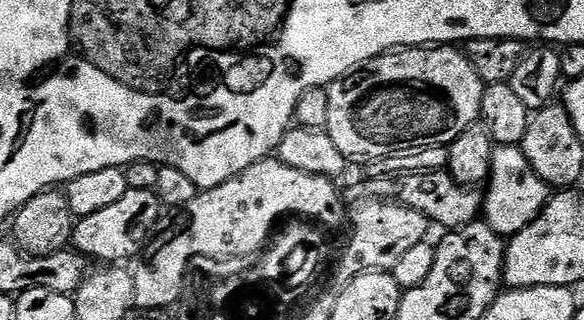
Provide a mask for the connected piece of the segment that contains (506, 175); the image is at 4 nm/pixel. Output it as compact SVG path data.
M499 145L492 155L490 180L485 190L484 220L492 231L496 231L503 239L515 237L524 227L542 214L546 202L550 200L551 190L542 182L540 175L532 171L528 159L517 145Z

